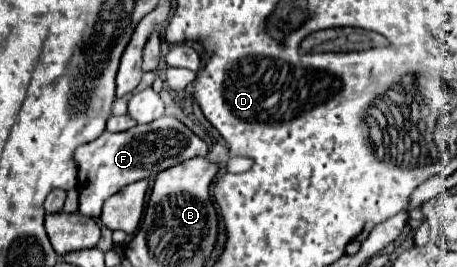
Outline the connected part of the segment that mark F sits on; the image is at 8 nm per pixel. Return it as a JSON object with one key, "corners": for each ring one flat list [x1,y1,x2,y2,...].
{"corners":[[160,117,148,125,136,125,122,133,104,131,98,139,80,145,74,151,74,159,78,165,76,189,80,193,78,209,82,209,82,213,88,217,98,217,104,201,112,197,116,191,120,191,124,185,130,185,140,179,150,179,156,173,192,157,206,157,206,153,208,145,176,117]]}

